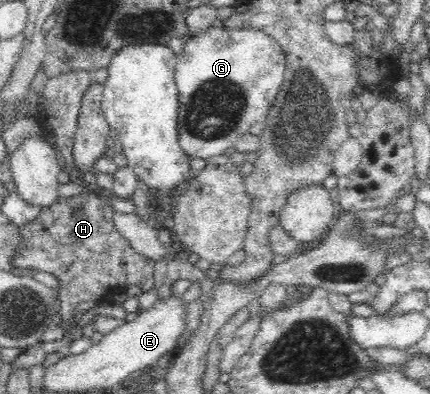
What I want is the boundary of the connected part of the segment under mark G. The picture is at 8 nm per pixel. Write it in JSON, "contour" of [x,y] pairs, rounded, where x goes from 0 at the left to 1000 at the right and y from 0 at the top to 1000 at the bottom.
{"contour":[[[521,66],[505,71],[486,69],[444,94],[433,107],[426,132],[409,145],[412,152],[405,185],[407,211],[412,211],[412,226],[416,226],[416,360],[421,376],[449,404],[472,401],[472,406],[481,409],[498,396],[533,391],[542,381],[542,371],[551,360],[551,353],[579,338],[591,315],[616,315],[623,284],[642,256],[644,241],[651,239],[651,228],[658,223],[658,208],[663,208],[665,152],[653,119],[644,114],[644,104],[598,74],[526,74]]]}

